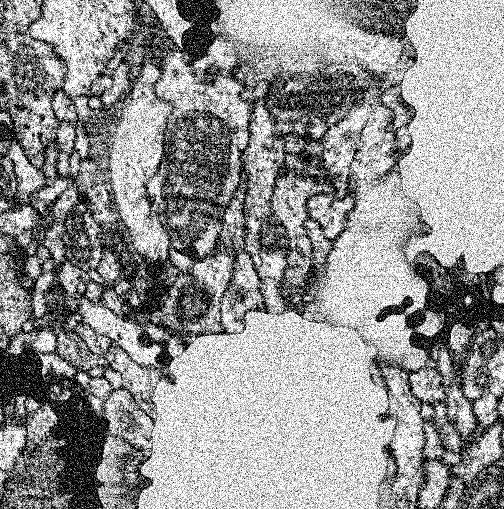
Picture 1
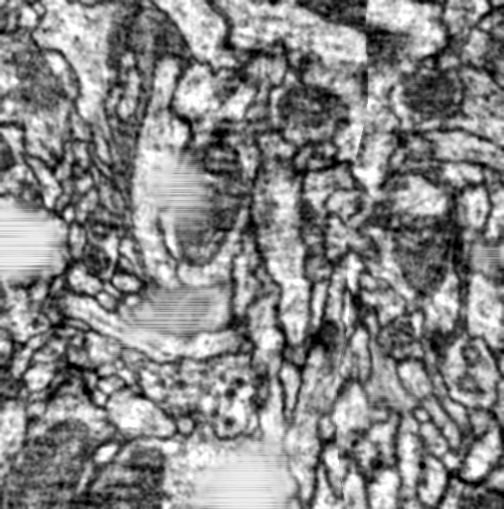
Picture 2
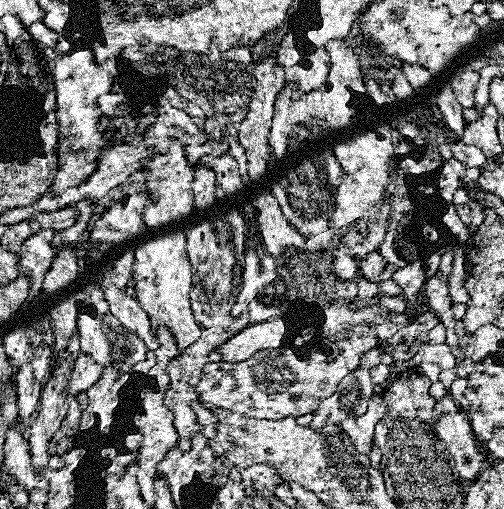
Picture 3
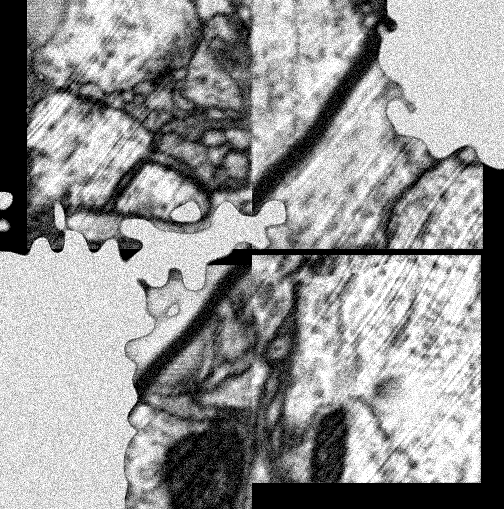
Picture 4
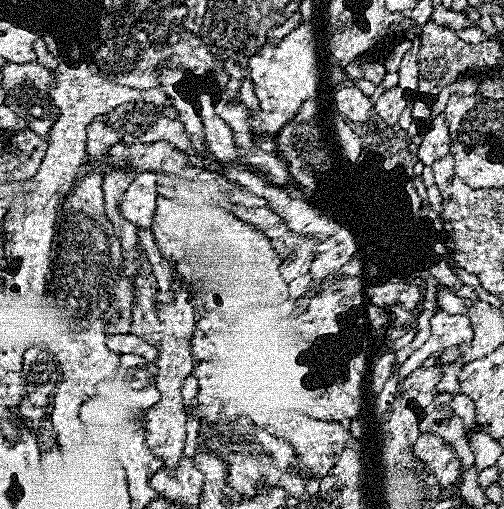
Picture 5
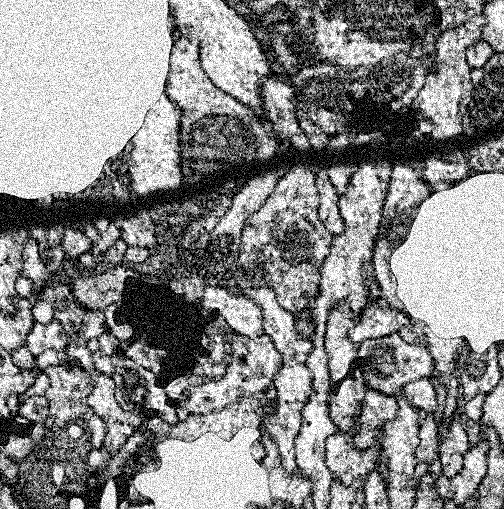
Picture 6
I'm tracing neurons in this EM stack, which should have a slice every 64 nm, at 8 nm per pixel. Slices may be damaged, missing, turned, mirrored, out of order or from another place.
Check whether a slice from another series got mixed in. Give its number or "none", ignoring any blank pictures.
4

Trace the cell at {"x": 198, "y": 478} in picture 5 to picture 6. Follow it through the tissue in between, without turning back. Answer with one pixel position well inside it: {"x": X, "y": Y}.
{"x": 346, "y": 464}

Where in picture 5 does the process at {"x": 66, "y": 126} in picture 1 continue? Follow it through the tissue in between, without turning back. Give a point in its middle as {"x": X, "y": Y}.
{"x": 391, "y": 104}

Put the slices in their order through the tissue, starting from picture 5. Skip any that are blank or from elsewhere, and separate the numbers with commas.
5, 6, 3, 1, 2

